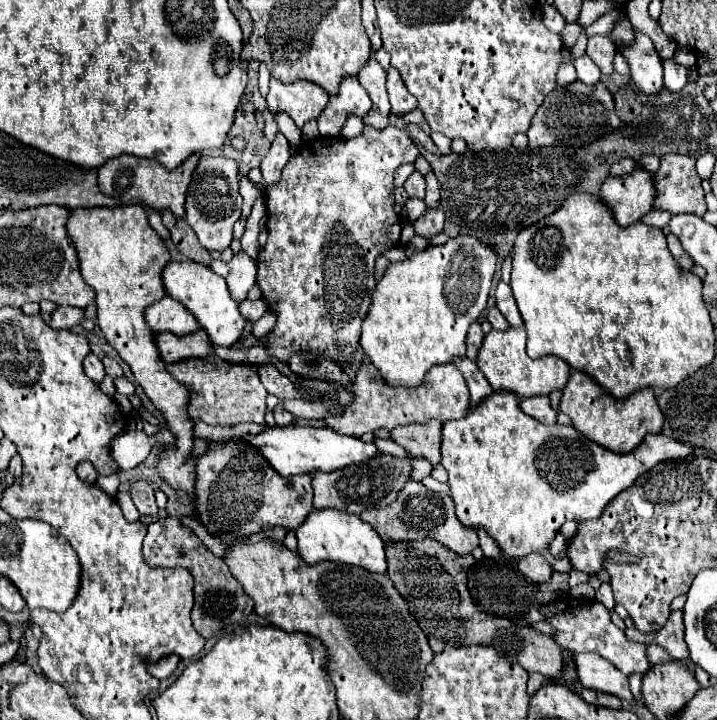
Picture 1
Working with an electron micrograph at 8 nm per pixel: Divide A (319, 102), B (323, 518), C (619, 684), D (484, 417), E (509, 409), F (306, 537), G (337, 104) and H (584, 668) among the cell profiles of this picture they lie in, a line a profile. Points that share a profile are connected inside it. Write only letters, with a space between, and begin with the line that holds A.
A
B F
C H
D E
G

